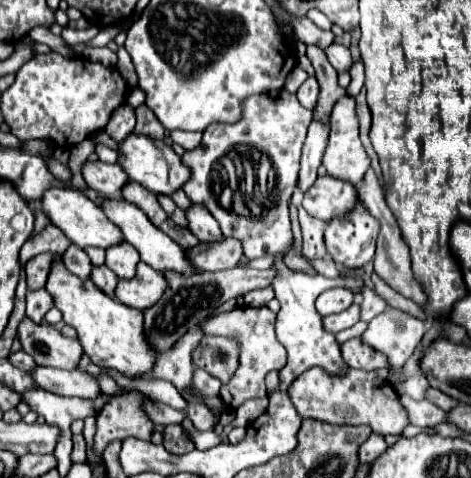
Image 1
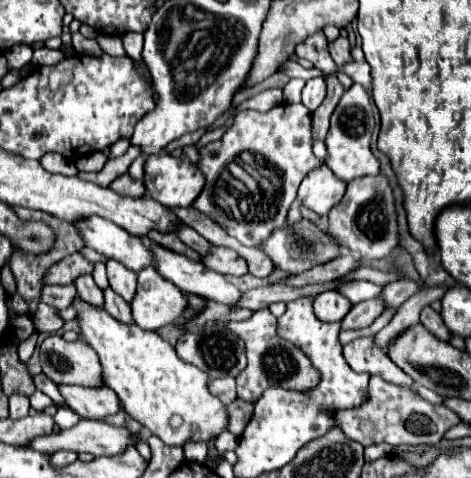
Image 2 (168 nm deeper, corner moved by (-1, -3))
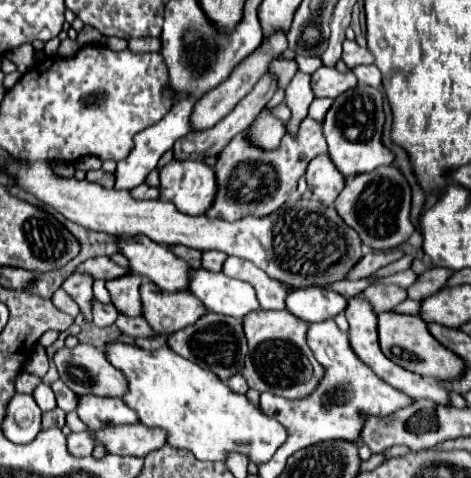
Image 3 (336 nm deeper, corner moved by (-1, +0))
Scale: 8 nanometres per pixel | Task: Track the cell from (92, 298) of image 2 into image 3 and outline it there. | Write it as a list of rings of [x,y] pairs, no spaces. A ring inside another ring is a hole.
[[[92,298],[92,322],[96,326],[108,326],[116,320],[116,308],[112,304],[102,304]]]

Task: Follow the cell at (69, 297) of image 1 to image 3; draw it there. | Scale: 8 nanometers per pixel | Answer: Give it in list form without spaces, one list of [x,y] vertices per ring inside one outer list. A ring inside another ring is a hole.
[[[110,342],[106,344],[104,350],[108,362],[116,366],[126,382],[128,382],[128,392],[124,394],[124,402],[138,414],[138,420],[152,428],[162,428],[168,434],[168,444],[174,448],[190,450],[198,460],[212,460],[212,462],[222,462],[226,452],[242,452],[246,454],[252,462],[268,462],[272,454],[276,452],[278,446],[284,444],[286,440],[286,430],[280,422],[266,418],[256,404],[250,404],[246,396],[234,394],[216,374],[212,374],[206,368],[196,366],[194,362],[178,356],[170,346],[162,346],[158,350],[142,350],[136,344],[126,344],[126,342]]]

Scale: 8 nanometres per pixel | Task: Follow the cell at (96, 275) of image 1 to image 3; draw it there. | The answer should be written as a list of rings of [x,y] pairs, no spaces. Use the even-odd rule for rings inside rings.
[[[118,314],[116,326],[120,328],[122,334],[126,334],[126,336],[130,336],[130,338],[138,338],[138,336],[154,336],[152,328],[148,326],[148,322],[146,322],[142,316],[128,318],[126,314]]]

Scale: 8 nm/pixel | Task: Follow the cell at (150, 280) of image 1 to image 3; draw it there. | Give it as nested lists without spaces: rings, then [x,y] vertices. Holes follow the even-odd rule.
[[[144,280],[140,286],[142,316],[148,320],[154,332],[176,332],[194,324],[204,312],[204,304],[188,290],[176,290],[176,294],[160,290],[154,282]]]

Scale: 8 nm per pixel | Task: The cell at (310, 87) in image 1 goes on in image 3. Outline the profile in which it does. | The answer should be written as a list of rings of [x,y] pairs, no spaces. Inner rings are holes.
[[[322,66],[312,74],[312,92],[316,98],[338,98],[354,86],[356,76],[352,72],[340,74],[336,68]]]

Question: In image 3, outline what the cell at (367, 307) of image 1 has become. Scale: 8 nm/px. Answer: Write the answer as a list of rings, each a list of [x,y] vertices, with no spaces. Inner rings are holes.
[[[430,268],[422,274],[418,274],[416,282],[408,288],[408,298],[412,300],[424,300],[440,290],[440,286],[446,284],[446,280],[452,276],[452,270],[444,268]]]

